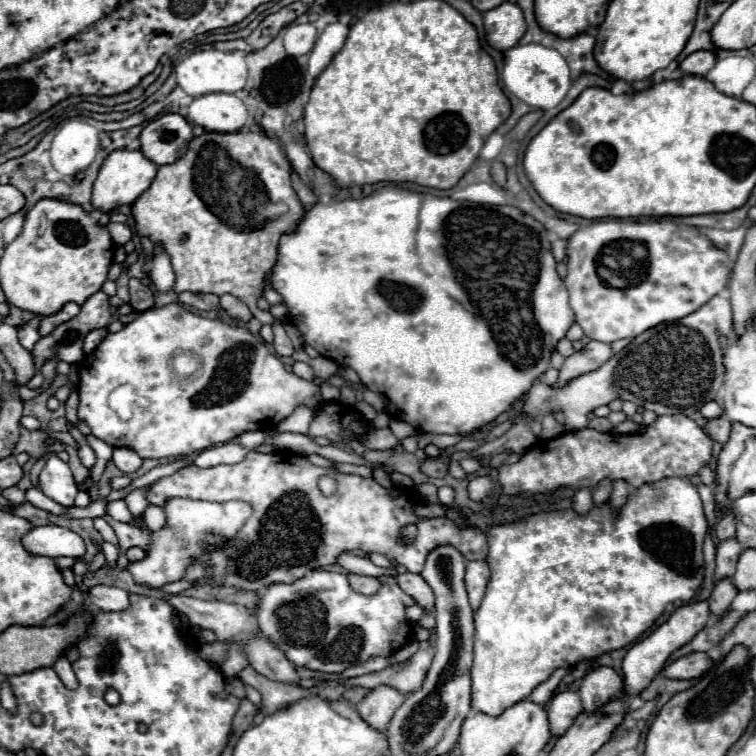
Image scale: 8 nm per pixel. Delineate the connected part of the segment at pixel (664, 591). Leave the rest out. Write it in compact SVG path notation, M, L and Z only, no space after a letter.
M686 478L644 484L630 494L618 520L612 518L606 504L602 508L594 506L586 516L566 510L490 528L486 562L490 564L492 576L482 604L474 612L472 708L488 716L500 716L506 708L526 700L556 668L572 668L582 660L624 648L654 626L666 604L694 600L706 572L702 554L706 534L708 520L702 500Z

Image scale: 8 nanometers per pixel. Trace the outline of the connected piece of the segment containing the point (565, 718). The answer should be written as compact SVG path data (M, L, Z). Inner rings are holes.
M558 692L548 706L548 720L550 720L550 734L554 738L564 736L564 732L574 724L578 714L582 712L582 704L576 692Z

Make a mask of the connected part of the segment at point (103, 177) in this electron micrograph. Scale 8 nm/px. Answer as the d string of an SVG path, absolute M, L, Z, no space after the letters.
M114 150L102 164L98 178L94 182L92 188L92 206L100 212L114 212L116 208L124 206L124 204L134 204L142 192L146 192L156 176L156 166L150 164L150 160L146 160L142 156L142 152L134 150Z

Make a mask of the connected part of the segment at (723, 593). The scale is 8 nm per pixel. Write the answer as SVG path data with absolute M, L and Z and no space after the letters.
M720 580L714 590L712 590L712 596L708 598L708 606L710 606L710 612L718 618L726 616L730 612L730 606L736 598L738 590L734 588L734 584L730 580Z

